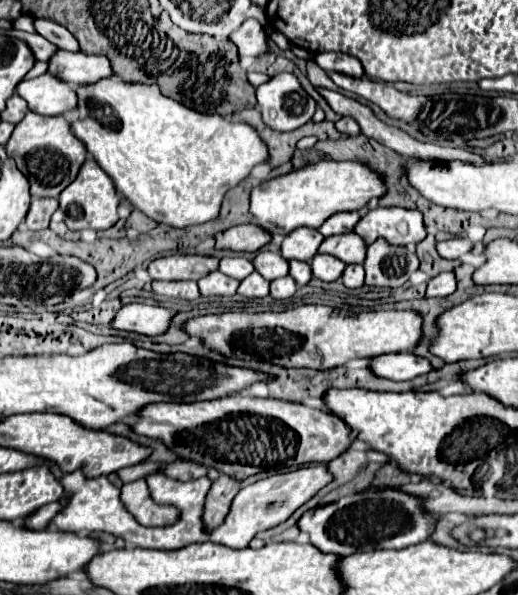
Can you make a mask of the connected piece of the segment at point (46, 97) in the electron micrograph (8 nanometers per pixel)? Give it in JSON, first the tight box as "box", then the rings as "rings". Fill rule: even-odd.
{"box":[18,73,78,115],"rings":[[[50,73],[24,79],[18,87],[18,95],[28,103],[30,111],[40,115],[62,115],[78,105],[76,91]]]}

